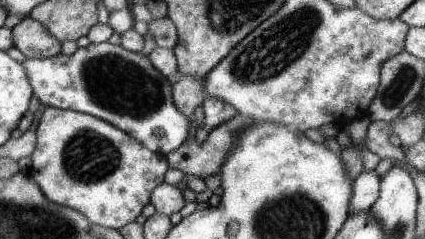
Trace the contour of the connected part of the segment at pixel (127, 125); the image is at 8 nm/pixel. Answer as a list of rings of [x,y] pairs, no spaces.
[[[107,41],[79,47],[70,56],[61,54],[51,58],[26,58],[20,64],[24,66],[29,76],[33,94],[46,107],[83,112],[100,120],[109,121],[148,148],[150,152],[162,155],[177,151],[189,138],[192,118],[182,112],[173,100],[170,78],[160,73],[149,58],[140,53],[125,50],[120,45],[113,45]]]

